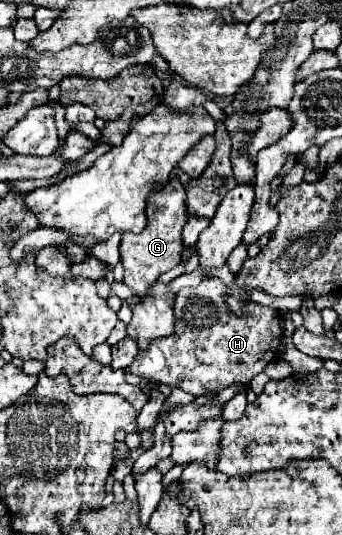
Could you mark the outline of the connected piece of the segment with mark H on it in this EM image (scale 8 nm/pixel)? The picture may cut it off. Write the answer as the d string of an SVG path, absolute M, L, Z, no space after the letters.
M217 277L205 279L199 287L179 291L175 297L173 311L175 311L173 335L151 341L149 347L135 357L135 361L127 367L127 371L145 379L161 381L169 387L181 387L191 395L205 395L207 391L219 393L221 389L233 383L251 381L277 355L281 335L283 335L279 313L271 307L251 307L249 303L245 303L245 317L233 317L233 313L229 313L229 305L225 305L225 285Z

